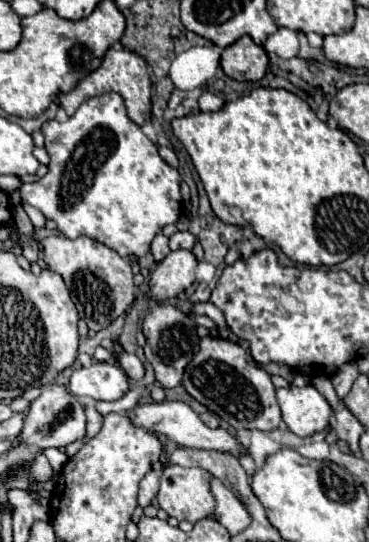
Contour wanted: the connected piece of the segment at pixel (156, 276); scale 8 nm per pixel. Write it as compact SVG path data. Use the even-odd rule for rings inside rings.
M176 250L164 258L150 276L150 294L156 300L176 298L194 284L194 270L198 260L190 250Z

